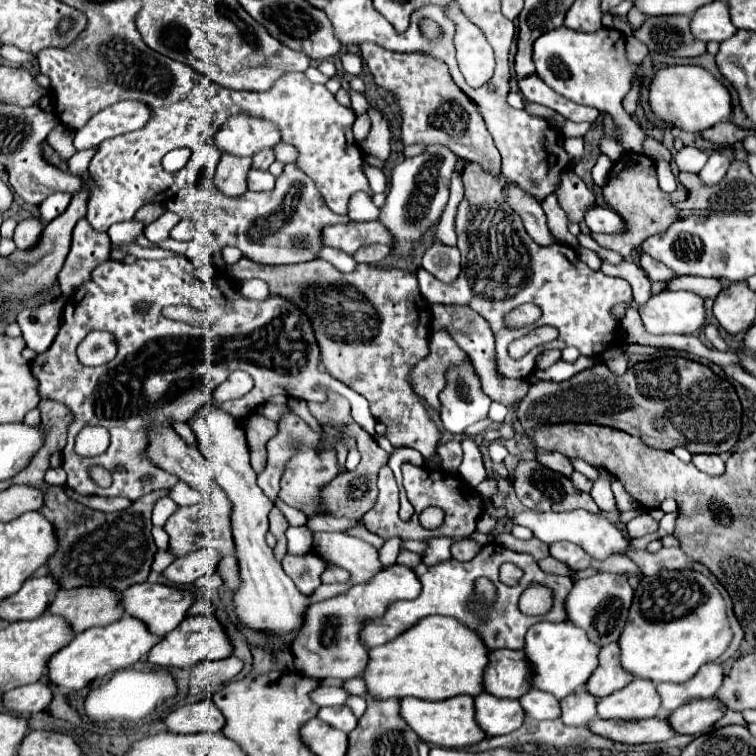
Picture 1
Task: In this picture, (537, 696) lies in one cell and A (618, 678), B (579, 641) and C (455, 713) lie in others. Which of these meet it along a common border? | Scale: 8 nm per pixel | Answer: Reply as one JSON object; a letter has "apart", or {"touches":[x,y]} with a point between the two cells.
{"A":"apart","B":{"touches":[546,692]},"C":"apart"}

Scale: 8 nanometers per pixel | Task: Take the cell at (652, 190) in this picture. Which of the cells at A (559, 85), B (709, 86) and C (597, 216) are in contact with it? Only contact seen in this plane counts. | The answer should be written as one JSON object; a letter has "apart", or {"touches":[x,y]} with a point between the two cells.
{"A":{"touches":[633,151]},"B":"apart","C":{"touches":[618,231]}}

